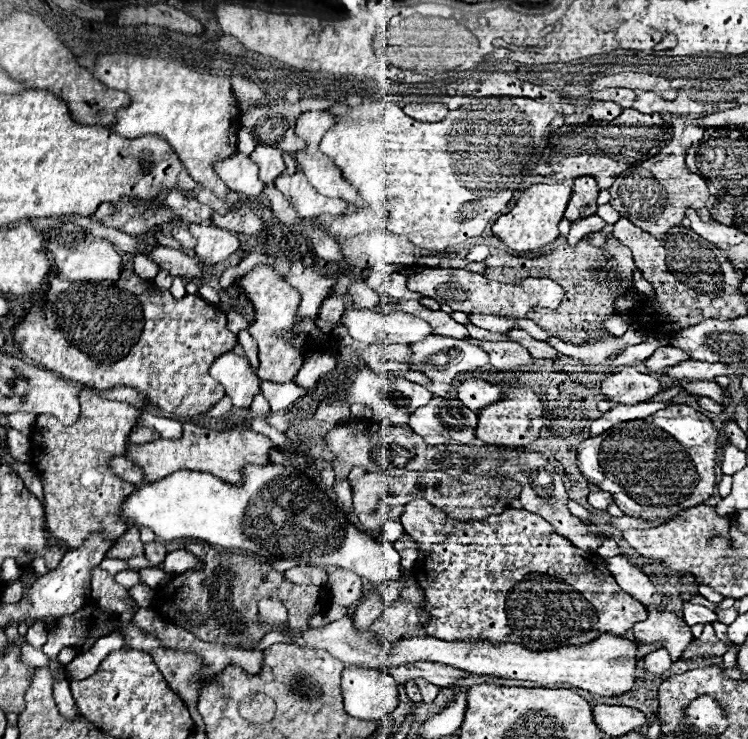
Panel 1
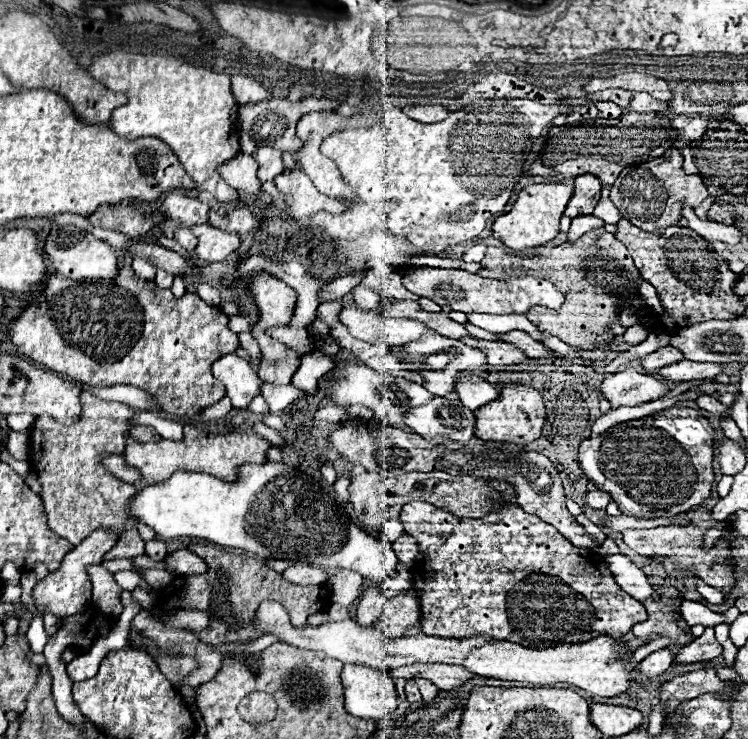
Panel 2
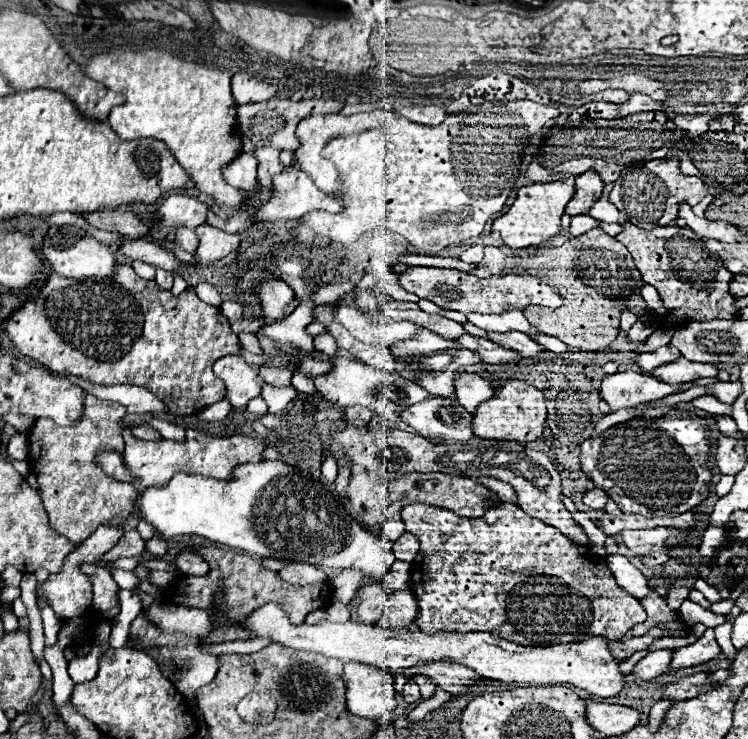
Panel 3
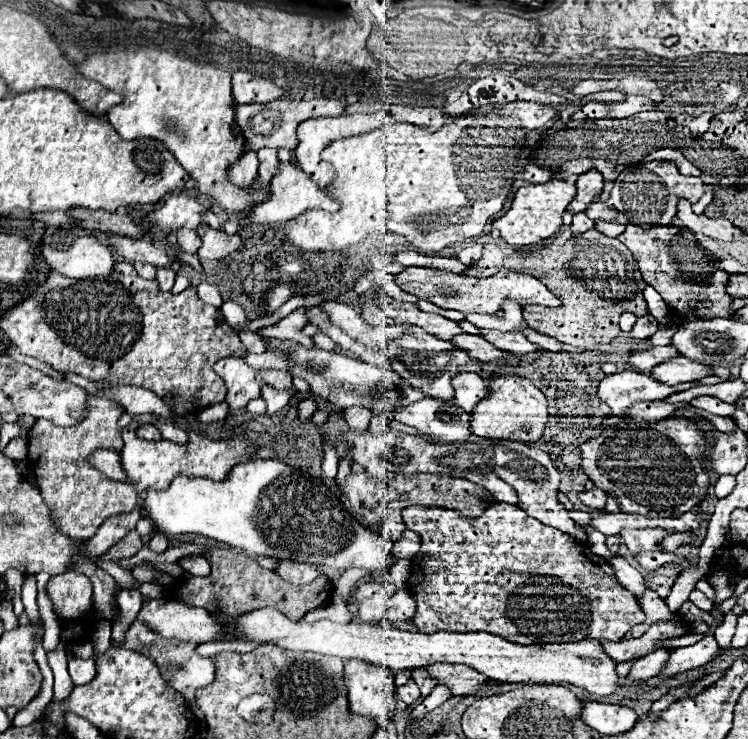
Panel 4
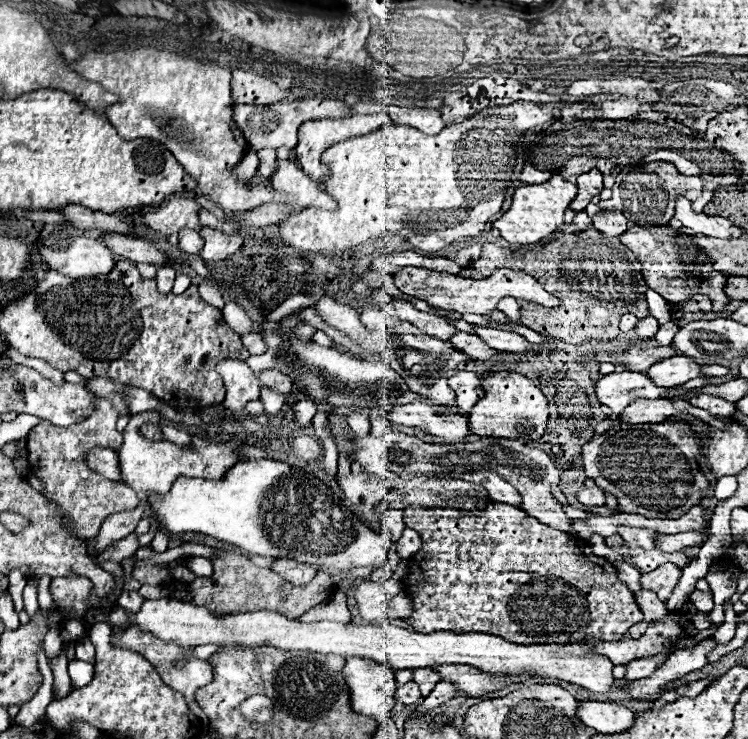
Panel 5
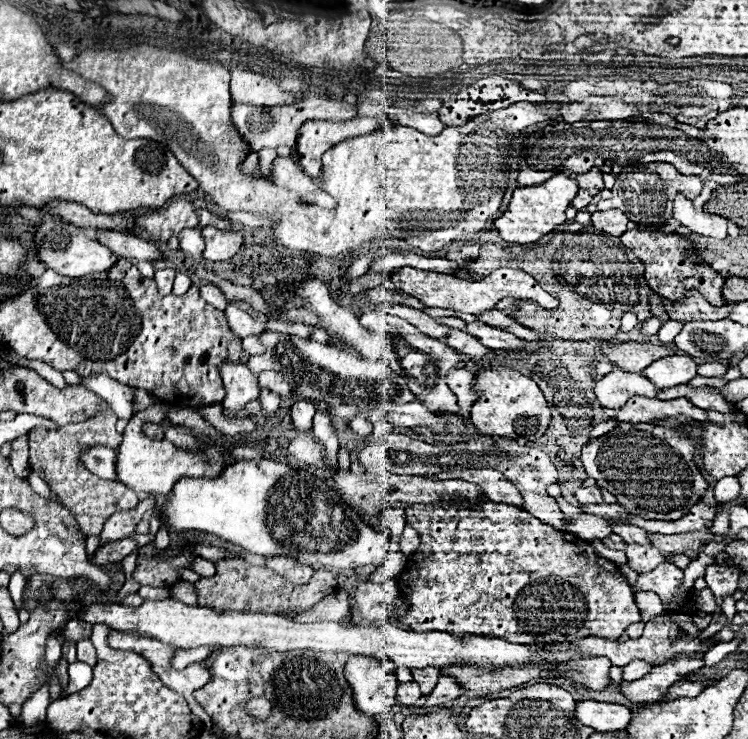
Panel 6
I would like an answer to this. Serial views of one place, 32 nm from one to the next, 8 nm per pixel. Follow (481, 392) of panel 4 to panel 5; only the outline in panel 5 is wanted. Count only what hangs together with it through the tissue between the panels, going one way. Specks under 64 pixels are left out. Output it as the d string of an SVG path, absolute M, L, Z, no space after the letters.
M456 370L448 378L448 384L456 392L456 404L462 412L470 412L472 406L484 396L484 392L480 390L480 380L474 372Z

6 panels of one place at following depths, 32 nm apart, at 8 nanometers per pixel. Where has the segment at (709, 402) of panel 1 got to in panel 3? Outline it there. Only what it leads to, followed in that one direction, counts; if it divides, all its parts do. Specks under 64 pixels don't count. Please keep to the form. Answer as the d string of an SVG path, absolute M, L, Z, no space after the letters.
M700 396L694 400L694 408L700 408L700 410L706 410L710 414L716 414L716 416L730 416L732 414L732 406L726 406L722 404L718 398L714 396Z

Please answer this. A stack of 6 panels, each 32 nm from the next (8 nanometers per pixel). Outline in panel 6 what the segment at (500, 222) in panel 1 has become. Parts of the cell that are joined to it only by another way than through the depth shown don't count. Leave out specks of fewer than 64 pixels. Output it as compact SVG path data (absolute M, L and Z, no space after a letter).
M556 174L550 180L538 184L538 186L526 186L516 188L512 192L512 200L508 204L508 210L494 220L494 228L500 232L500 236L514 244L532 244L538 242L544 234L552 232L558 224L564 224L566 208L570 206L572 198L576 196L578 186L572 178L566 174Z

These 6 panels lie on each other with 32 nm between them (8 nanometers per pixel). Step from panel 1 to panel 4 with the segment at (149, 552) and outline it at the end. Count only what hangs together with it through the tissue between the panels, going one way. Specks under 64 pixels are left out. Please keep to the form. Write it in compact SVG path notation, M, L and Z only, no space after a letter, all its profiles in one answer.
M156 532L156 534L152 536L152 540L150 540L148 546L150 546L150 550L162 554L162 552L166 552L166 548L168 548L168 538L166 538L162 532Z

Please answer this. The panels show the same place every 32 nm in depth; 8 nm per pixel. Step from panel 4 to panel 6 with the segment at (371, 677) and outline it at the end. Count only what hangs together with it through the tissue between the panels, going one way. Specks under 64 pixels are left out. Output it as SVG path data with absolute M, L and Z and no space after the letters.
M350 656L344 676L354 690L358 710L370 716L388 712L396 704L396 690L400 682L390 660L370 660L368 656Z

